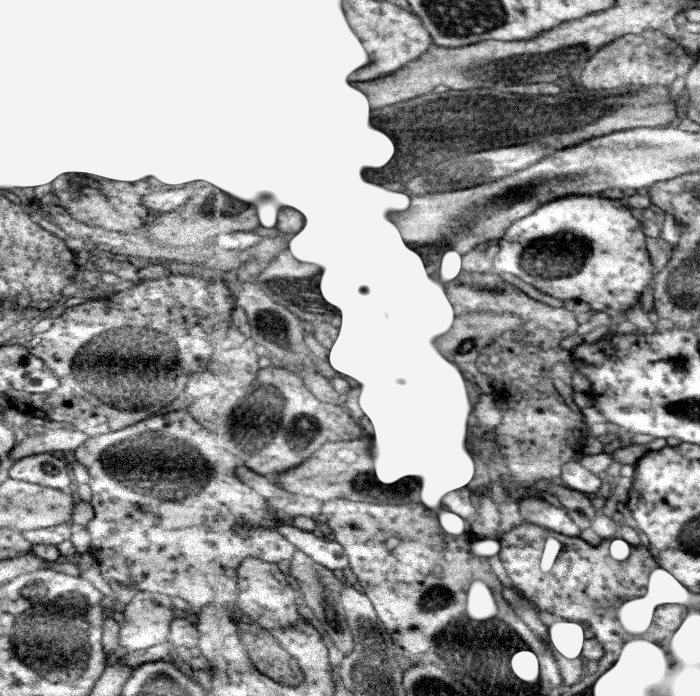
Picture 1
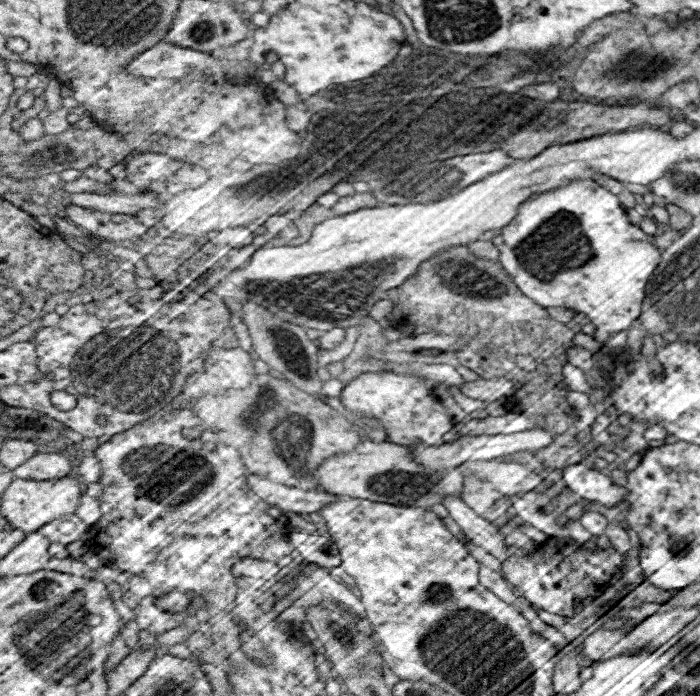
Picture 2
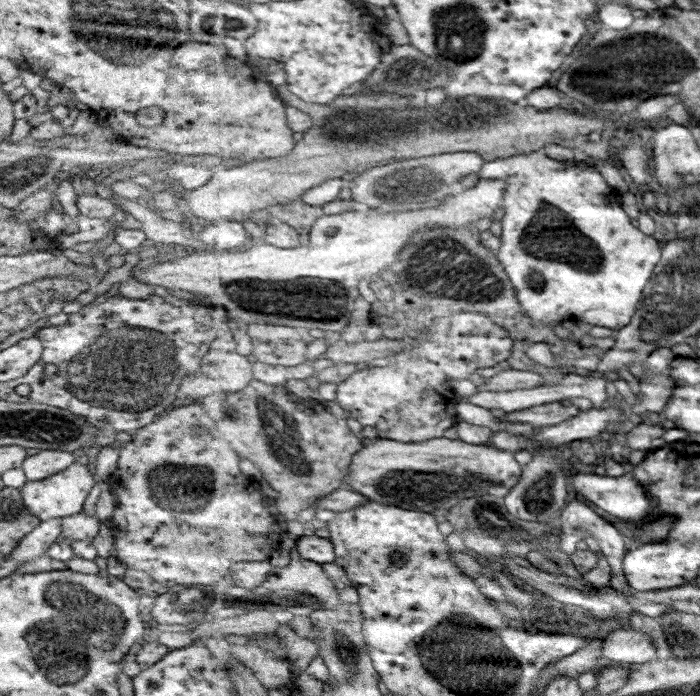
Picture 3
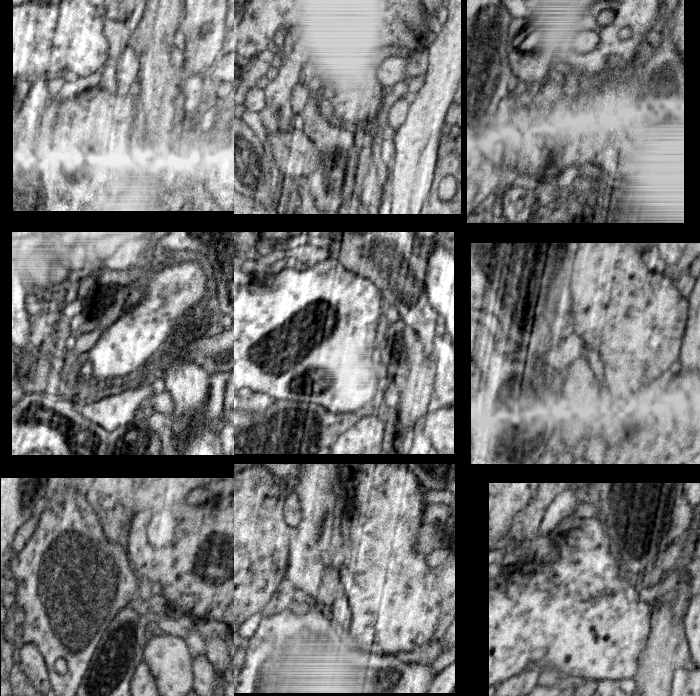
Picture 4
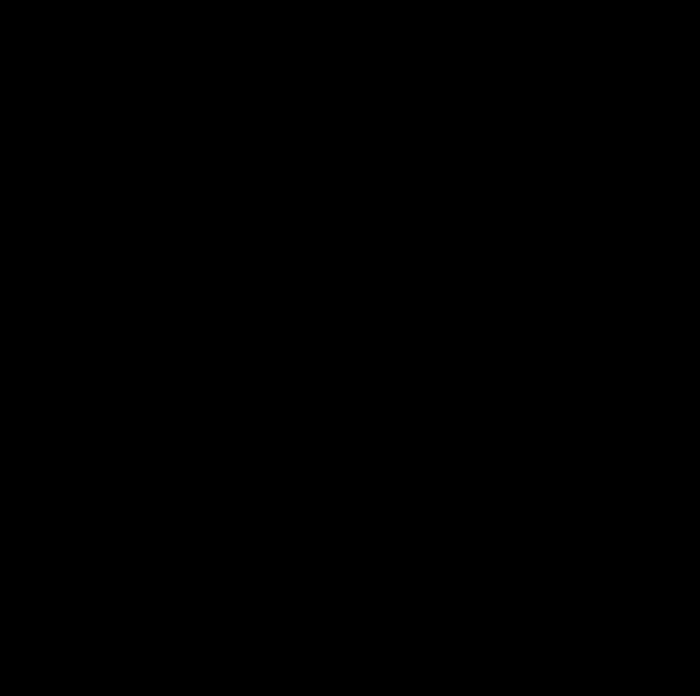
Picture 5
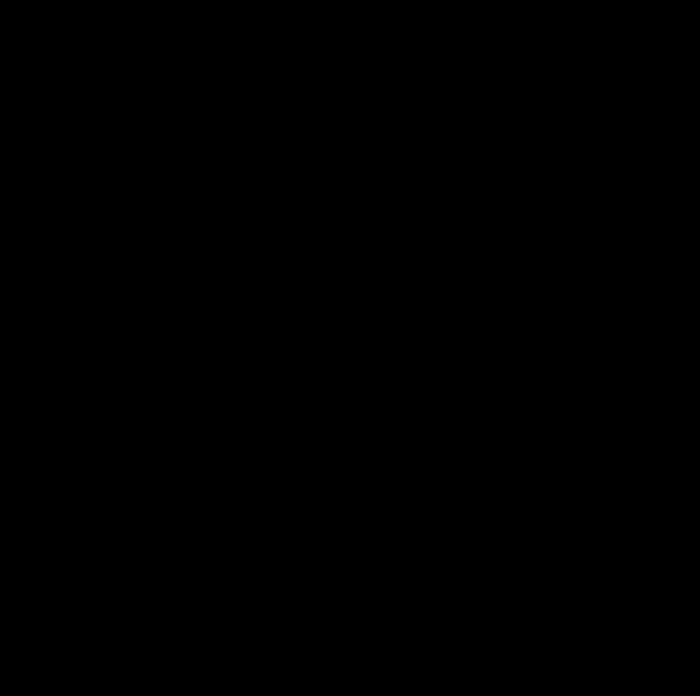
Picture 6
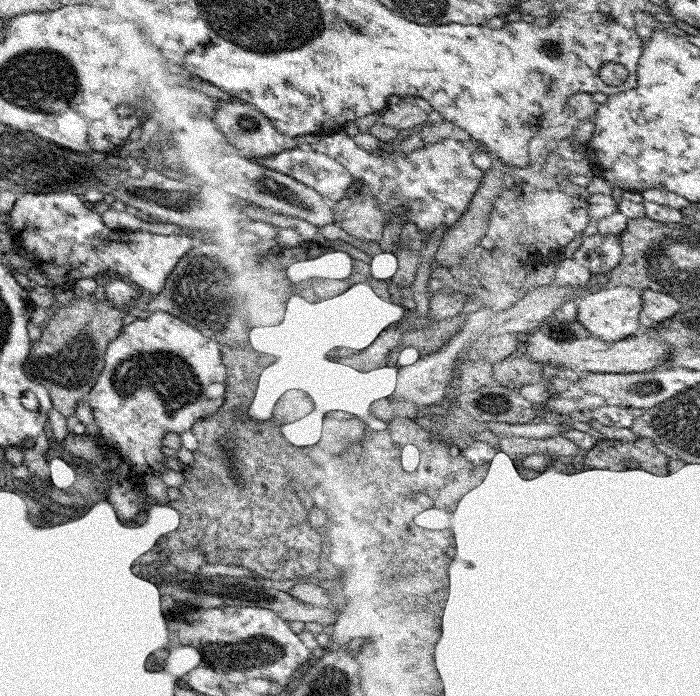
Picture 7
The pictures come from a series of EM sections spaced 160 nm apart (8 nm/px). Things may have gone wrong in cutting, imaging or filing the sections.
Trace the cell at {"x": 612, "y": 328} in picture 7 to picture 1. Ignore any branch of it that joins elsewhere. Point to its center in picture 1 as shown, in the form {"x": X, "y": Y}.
{"x": 22, "y": 506}

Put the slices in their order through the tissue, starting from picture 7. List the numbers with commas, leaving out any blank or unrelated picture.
7, 4, 3, 2, 1

